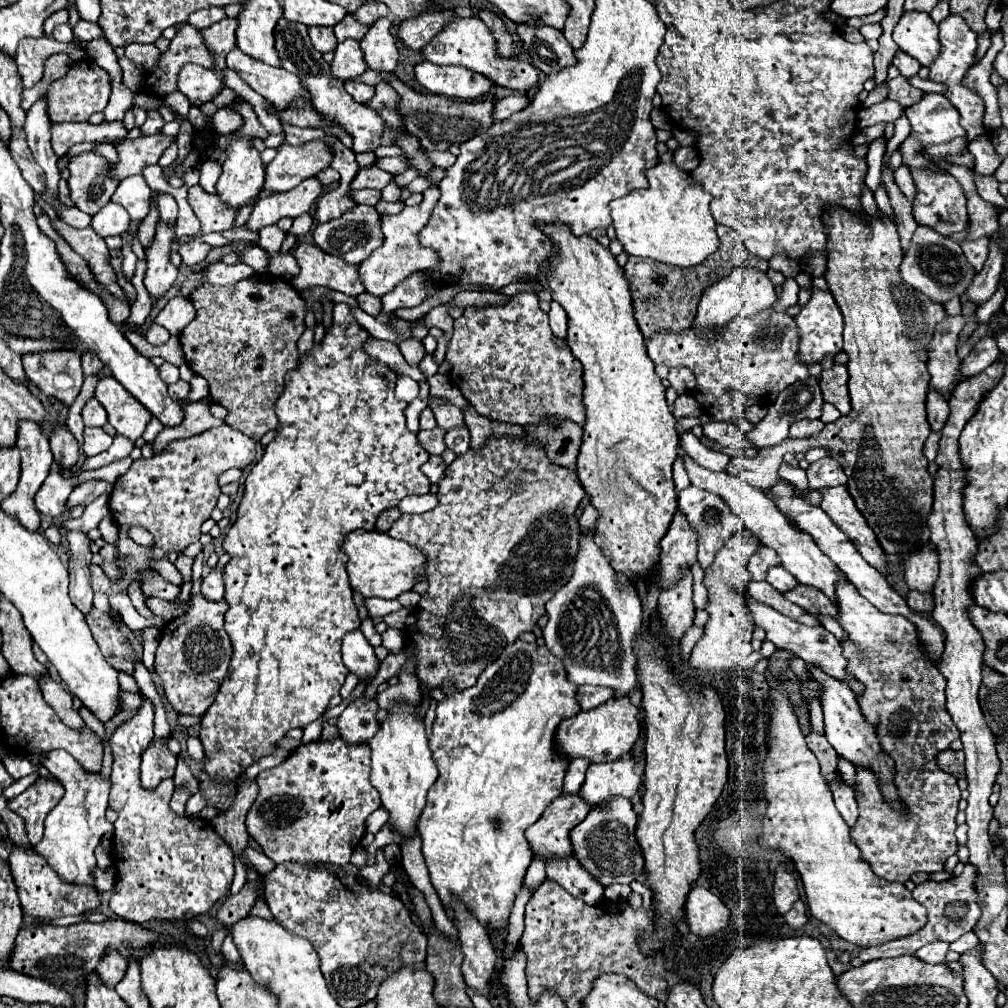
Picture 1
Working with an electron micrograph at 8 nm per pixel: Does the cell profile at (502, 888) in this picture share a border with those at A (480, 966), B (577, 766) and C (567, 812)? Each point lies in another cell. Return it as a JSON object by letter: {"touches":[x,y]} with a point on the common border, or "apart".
{"A":{"touches":[466,911]},"B":{"touches":[564,776]},"C":{"touches":[534,823]}}

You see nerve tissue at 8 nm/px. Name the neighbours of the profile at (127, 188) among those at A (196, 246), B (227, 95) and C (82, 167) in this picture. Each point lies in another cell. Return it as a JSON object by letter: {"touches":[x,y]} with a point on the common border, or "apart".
{"A":"apart","B":"apart","C":{"touches":[114,190]}}

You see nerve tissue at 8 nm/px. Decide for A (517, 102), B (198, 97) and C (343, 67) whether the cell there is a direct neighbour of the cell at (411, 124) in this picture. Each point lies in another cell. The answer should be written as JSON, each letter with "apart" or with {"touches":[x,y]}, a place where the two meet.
{"A":{"touches":[491,113]},"B":"apart","C":"apart"}

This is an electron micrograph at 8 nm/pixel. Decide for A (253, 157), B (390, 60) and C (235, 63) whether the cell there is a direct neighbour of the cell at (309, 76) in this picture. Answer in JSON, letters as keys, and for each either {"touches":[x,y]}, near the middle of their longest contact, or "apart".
{"A":"apart","B":"apart","C":{"touches":[299,80]}}

